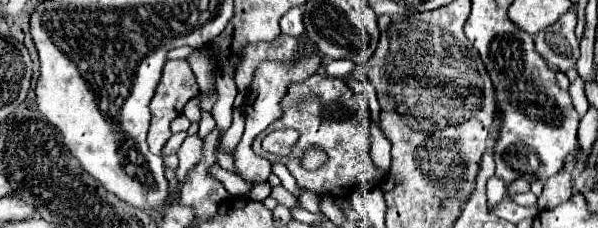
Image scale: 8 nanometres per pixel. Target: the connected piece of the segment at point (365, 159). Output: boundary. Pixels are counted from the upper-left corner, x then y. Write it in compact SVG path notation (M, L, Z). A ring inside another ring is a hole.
M314 74L314 76L306 78L304 82L290 84L286 96L280 102L280 108L282 108L282 116L276 122L272 122L262 134L258 134L254 138L252 150L270 162L282 162L290 170L290 174L296 178L300 188L310 190L318 196L330 194L330 196L344 198L350 196L354 191L368 191L375 188L374 185L382 184L385 174L378 172L378 168L372 164L372 158L368 152L370 150L370 113L368 110L362 110L363 108L360 106L354 106L352 90L346 86L346 82L334 80L334 78L322 78L322 76ZM298 102L302 102L302 108L298 108ZM280 128L296 128L300 132L300 140L298 140L294 152L290 154L290 158L278 158L260 148L260 142L264 140L264 136L274 130L280 130ZM310 146L322 148L328 156L328 160L318 170L306 170L302 166L304 152Z

